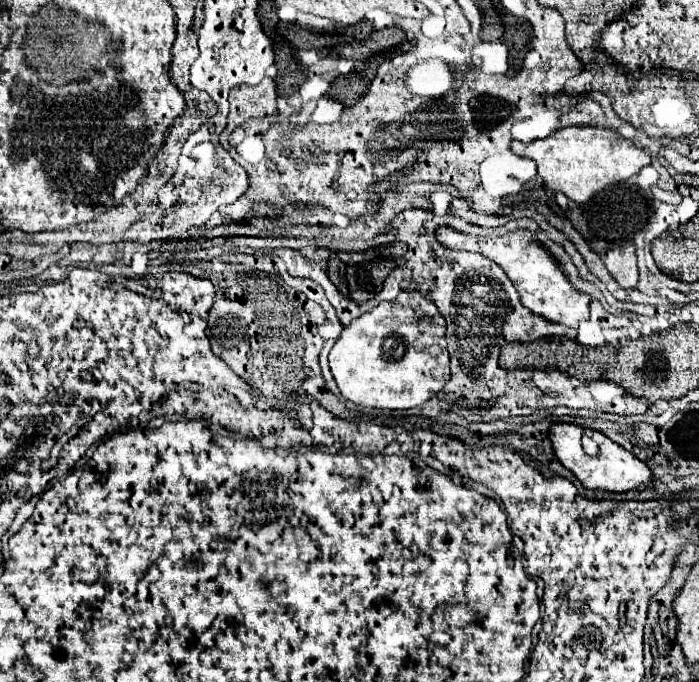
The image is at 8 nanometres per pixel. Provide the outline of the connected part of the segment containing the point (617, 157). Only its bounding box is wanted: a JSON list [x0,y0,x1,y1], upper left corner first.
[511,126,651,204]

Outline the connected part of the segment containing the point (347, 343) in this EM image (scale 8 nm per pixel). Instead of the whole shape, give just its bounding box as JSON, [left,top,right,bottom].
[329,294,449,410]

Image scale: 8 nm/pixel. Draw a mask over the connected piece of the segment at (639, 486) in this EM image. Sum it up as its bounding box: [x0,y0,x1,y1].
[549,424,653,492]

